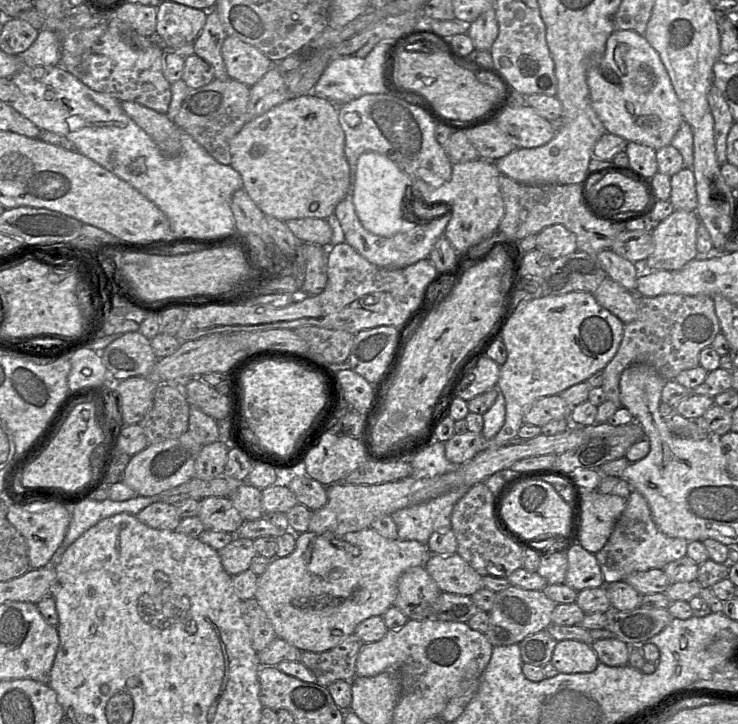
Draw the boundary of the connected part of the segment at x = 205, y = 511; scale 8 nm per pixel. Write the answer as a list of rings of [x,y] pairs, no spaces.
[[[210,496],[200,501],[199,519],[206,530],[235,533],[244,519],[230,497]]]

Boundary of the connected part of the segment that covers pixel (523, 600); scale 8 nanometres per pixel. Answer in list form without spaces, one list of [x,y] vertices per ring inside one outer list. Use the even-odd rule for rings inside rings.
[[[510,585],[496,593],[493,608],[487,612],[489,625],[485,635],[494,647],[519,644],[525,637],[547,629],[552,624],[551,615],[556,606],[557,603],[548,598],[543,591],[526,590]]]

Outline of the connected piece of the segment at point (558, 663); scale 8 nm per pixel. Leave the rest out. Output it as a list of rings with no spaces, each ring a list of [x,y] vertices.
[[[578,640],[558,641],[550,661],[559,673],[590,673],[598,663],[598,656],[591,644]]]

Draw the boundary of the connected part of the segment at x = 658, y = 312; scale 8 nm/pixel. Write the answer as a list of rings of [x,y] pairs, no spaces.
[[[666,294],[657,297],[638,295],[638,316],[624,325],[622,341],[614,357],[603,369],[602,389],[606,400],[621,407],[619,379],[621,373],[633,364],[647,364],[654,367],[666,380],[674,380],[684,370],[699,365],[701,351],[712,345],[721,333],[713,298]]]

